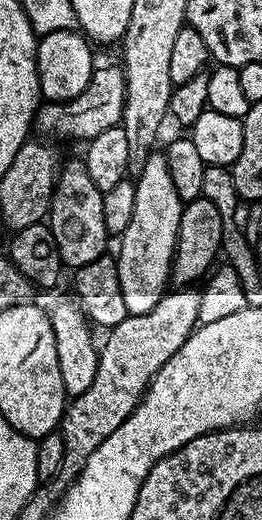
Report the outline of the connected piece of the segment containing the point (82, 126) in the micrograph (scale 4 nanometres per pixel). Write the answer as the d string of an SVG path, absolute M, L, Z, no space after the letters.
M118 63L107 64L104 68L103 65L96 67L91 74L89 86L85 86L85 90L77 94L77 98L60 104L40 103L33 121L34 131L47 142L56 142L55 140L89 142L97 138L97 134L101 134L104 130L118 128L122 125L126 93L123 70Z

